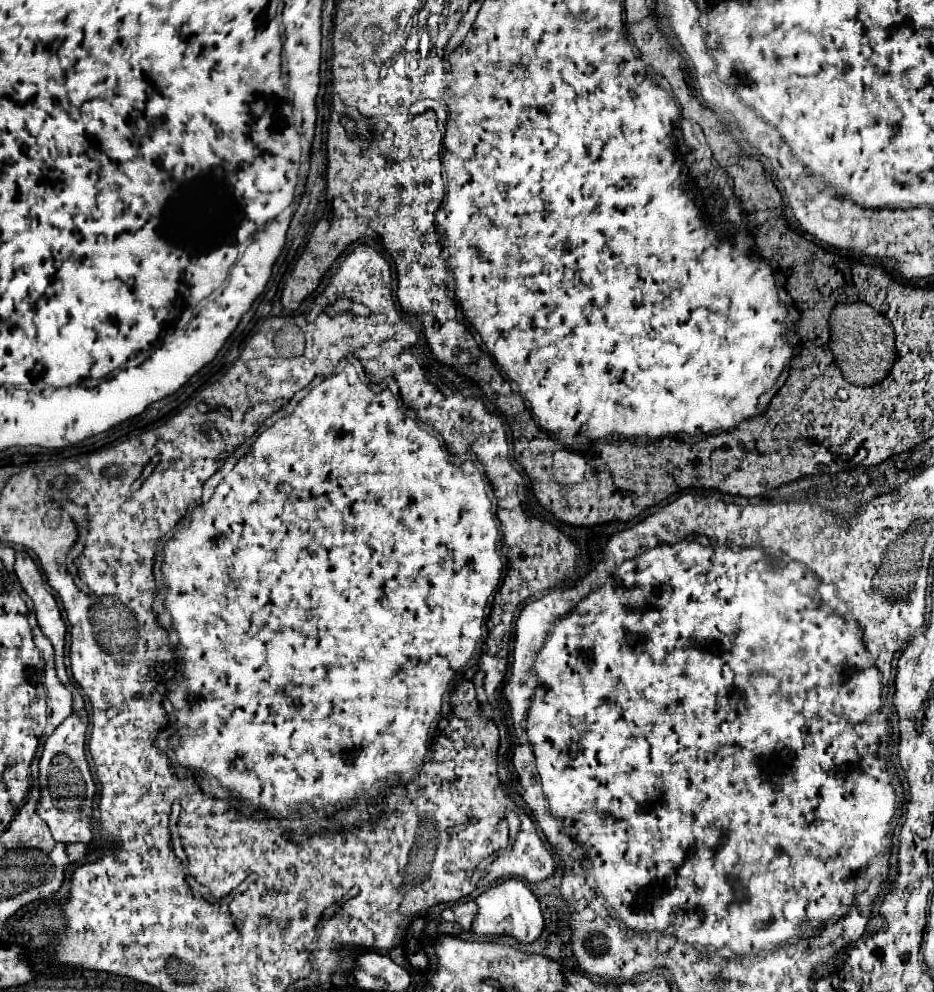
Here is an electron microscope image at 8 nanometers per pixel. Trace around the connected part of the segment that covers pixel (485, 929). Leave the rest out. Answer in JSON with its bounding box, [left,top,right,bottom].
[473,880,543,942]

